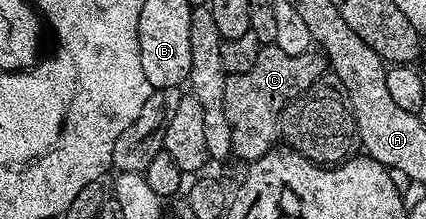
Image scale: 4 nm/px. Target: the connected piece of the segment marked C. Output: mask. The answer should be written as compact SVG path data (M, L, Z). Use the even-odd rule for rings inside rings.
M273 44L260 49L257 64L244 74L232 74L225 84L225 120L229 120L231 154L250 164L276 149L280 141L279 117L294 98L312 89L319 78L319 62L314 53L289 56ZM276 141L276 142L275 142Z

